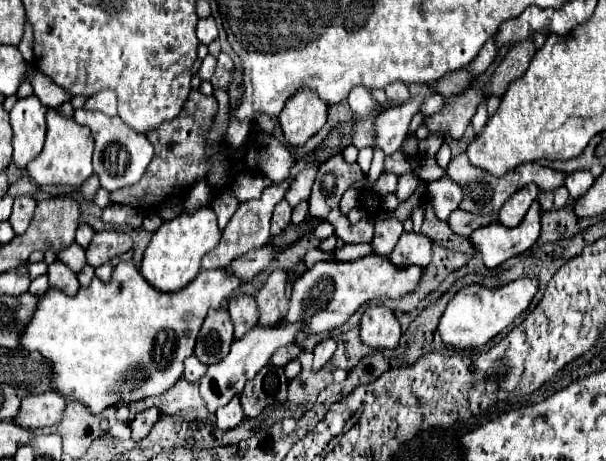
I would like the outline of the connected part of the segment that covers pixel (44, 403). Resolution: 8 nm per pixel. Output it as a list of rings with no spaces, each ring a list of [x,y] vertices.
[[[40,393],[28,395],[22,399],[20,413],[16,415],[16,423],[34,431],[46,425],[58,425],[66,411],[66,399],[60,393]]]

